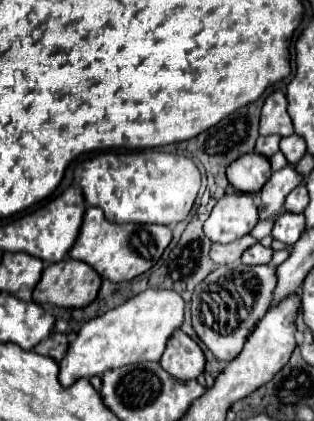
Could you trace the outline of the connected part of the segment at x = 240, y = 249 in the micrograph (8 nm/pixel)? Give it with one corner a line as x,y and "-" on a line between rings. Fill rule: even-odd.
246,235
230,245
212,245
210,249
210,259
218,265
228,265
228,263
236,263
240,259
240,255
250,247
254,245
256,239
252,235

